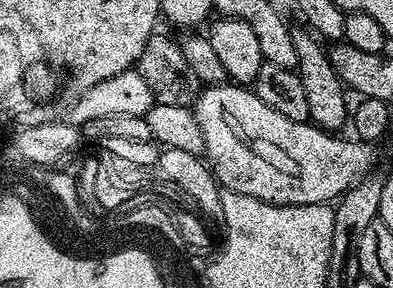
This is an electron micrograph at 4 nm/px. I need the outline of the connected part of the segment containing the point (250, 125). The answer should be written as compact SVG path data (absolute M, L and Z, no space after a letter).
M238 83L206 86L194 101L193 108L197 123L201 123L201 135L205 135L203 153L211 166L211 172L215 174L215 180L219 182L224 190L240 193L241 195L249 195L253 199L261 199L270 205L326 205L342 197L343 194L346 193L347 190L353 188L358 181L363 181L366 177L372 176L374 169L371 168L375 165L376 148L372 142L360 141L358 139L342 141L339 135L311 121L285 119L285 115L281 115L281 111L273 111L273 107L269 107L269 103L262 101L250 88L244 87Z

